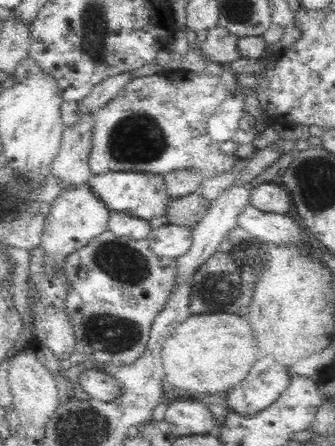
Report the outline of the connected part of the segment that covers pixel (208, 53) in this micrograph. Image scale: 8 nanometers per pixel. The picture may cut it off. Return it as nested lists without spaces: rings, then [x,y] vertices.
[[[215,26],[206,31],[206,39],[199,43],[203,57],[213,63],[230,64],[237,61],[240,57],[240,51],[237,42],[240,37],[233,35],[223,26]]]

